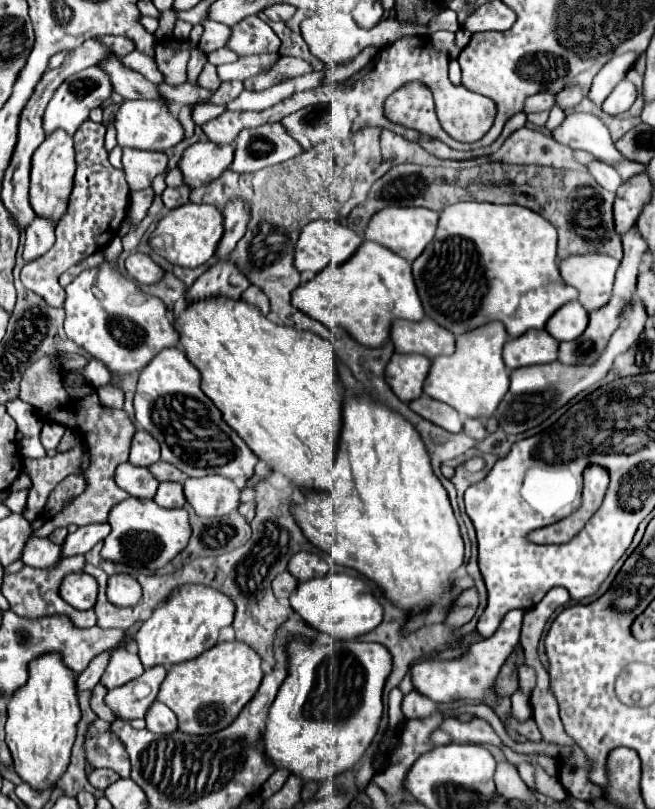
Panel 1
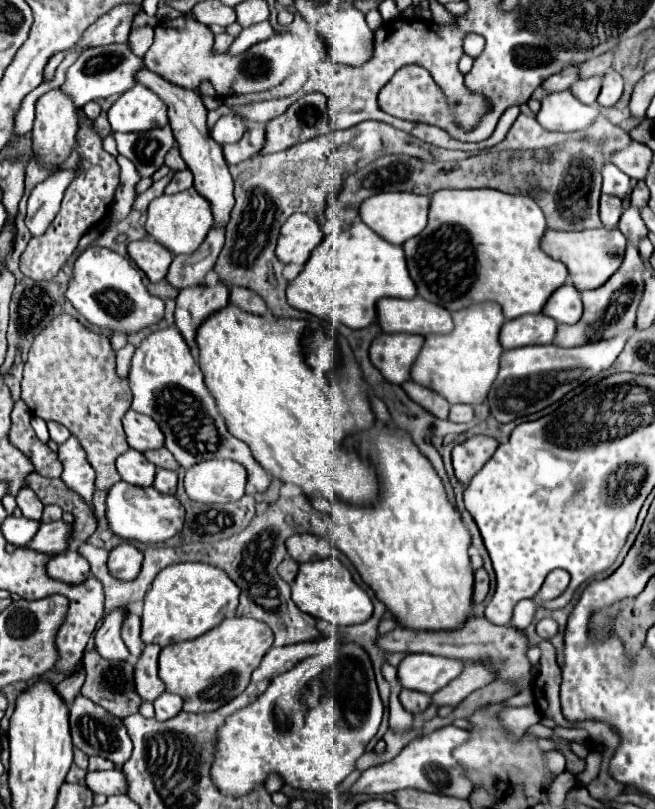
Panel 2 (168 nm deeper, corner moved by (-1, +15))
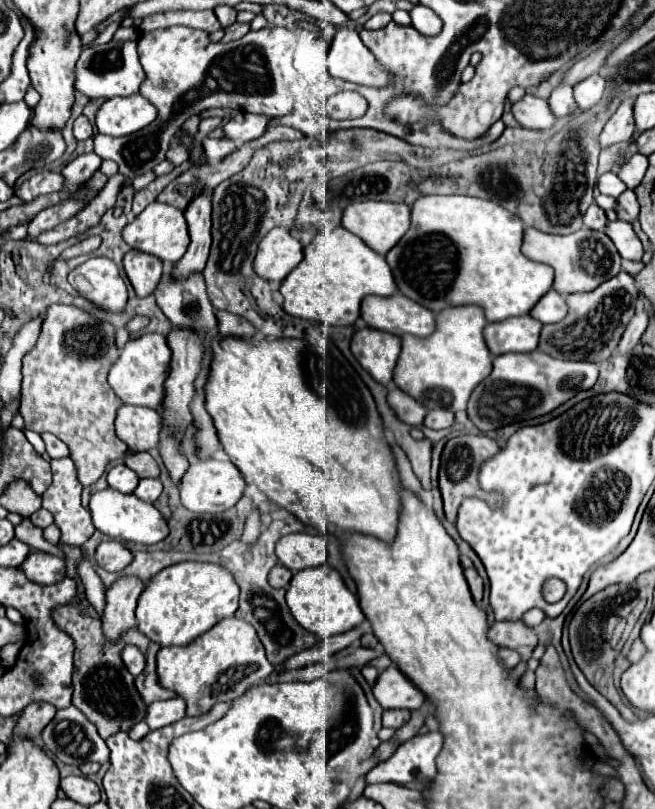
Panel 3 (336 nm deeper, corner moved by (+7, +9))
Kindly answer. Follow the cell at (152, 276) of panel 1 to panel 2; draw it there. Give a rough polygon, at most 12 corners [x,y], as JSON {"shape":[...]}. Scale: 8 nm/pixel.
{"shape":[[154,240],[128,244],[150,282],[160,282],[172,254]]}

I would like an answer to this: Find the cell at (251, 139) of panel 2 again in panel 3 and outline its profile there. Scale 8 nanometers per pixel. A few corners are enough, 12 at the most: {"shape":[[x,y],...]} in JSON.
{"shape":[[202,138],[208,162],[220,162],[236,150],[228,138]]}

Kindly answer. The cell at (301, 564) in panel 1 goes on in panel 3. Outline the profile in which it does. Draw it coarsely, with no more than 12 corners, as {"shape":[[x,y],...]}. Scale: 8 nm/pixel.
{"shape":[[312,532],[288,534],[276,556],[292,574],[326,564],[328,542]]}

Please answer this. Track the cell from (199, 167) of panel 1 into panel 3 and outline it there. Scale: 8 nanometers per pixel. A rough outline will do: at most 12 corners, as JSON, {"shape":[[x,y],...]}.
{"shape":[[238,112],[222,126],[236,144],[264,134],[268,116]]}

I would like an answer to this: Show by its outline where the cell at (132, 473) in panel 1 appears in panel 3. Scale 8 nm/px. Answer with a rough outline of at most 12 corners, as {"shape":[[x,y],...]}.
{"shape":[[122,462],[108,472],[108,486],[134,492],[140,478]]}

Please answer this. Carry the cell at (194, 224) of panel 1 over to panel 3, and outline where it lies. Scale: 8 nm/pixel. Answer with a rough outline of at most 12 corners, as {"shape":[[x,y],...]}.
{"shape":[[152,202],[122,230],[130,248],[178,262],[190,234],[182,210]]}

